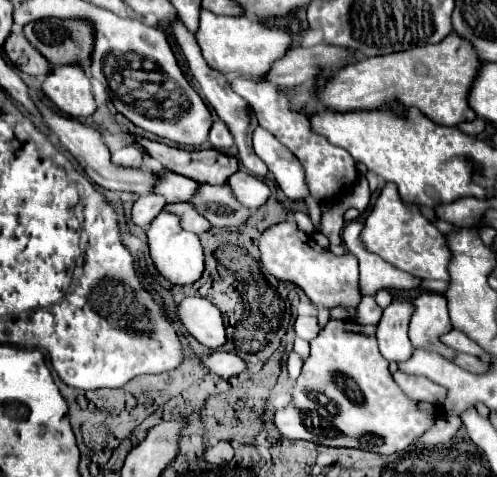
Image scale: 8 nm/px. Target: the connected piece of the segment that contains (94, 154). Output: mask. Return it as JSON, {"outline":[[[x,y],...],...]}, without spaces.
{"outline":[[[38,104],[40,108],[40,114],[44,118],[44,124],[58,136],[58,140],[66,146],[66,150],[80,162],[80,166],[84,168],[84,172],[88,174],[88,178],[106,188],[106,190],[128,190],[128,192],[134,192],[134,194],[148,194],[152,190],[152,184],[156,180],[156,172],[150,172],[150,170],[134,170],[134,168],[122,168],[122,166],[114,166],[110,162],[110,150],[108,146],[102,142],[100,138],[100,132],[96,132],[92,126],[80,122],[80,120],[74,120],[74,118],[68,118],[68,116],[62,116],[62,114],[56,114],[52,110],[48,110],[46,106]]]}

